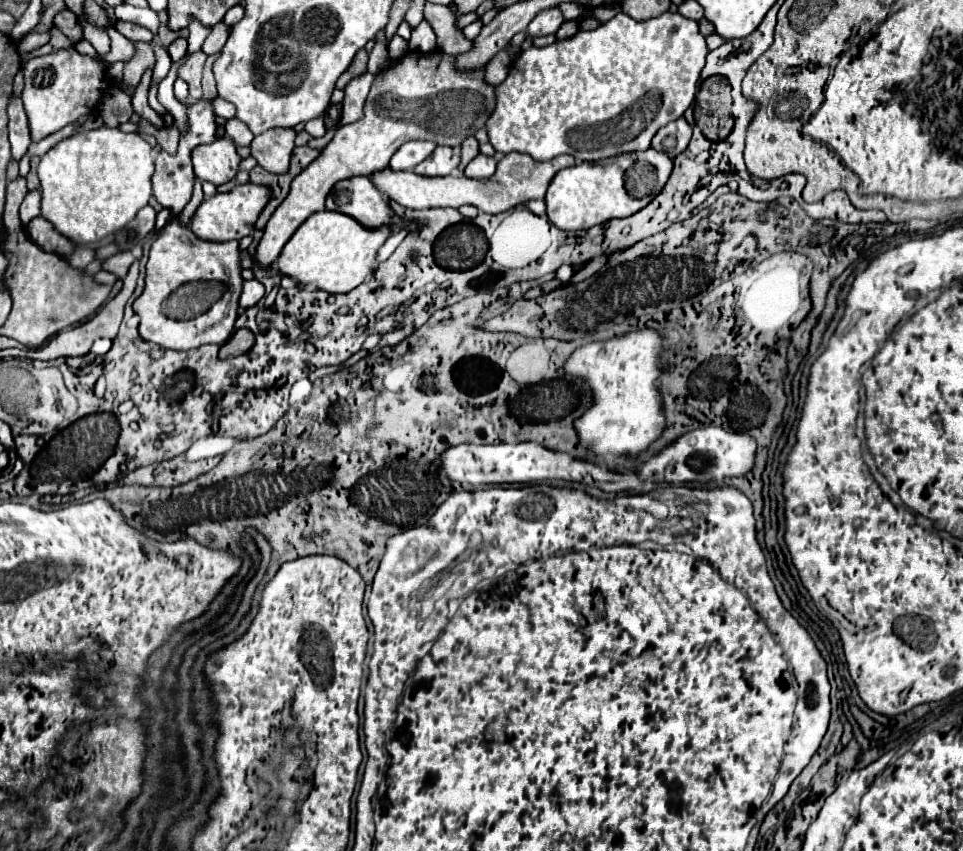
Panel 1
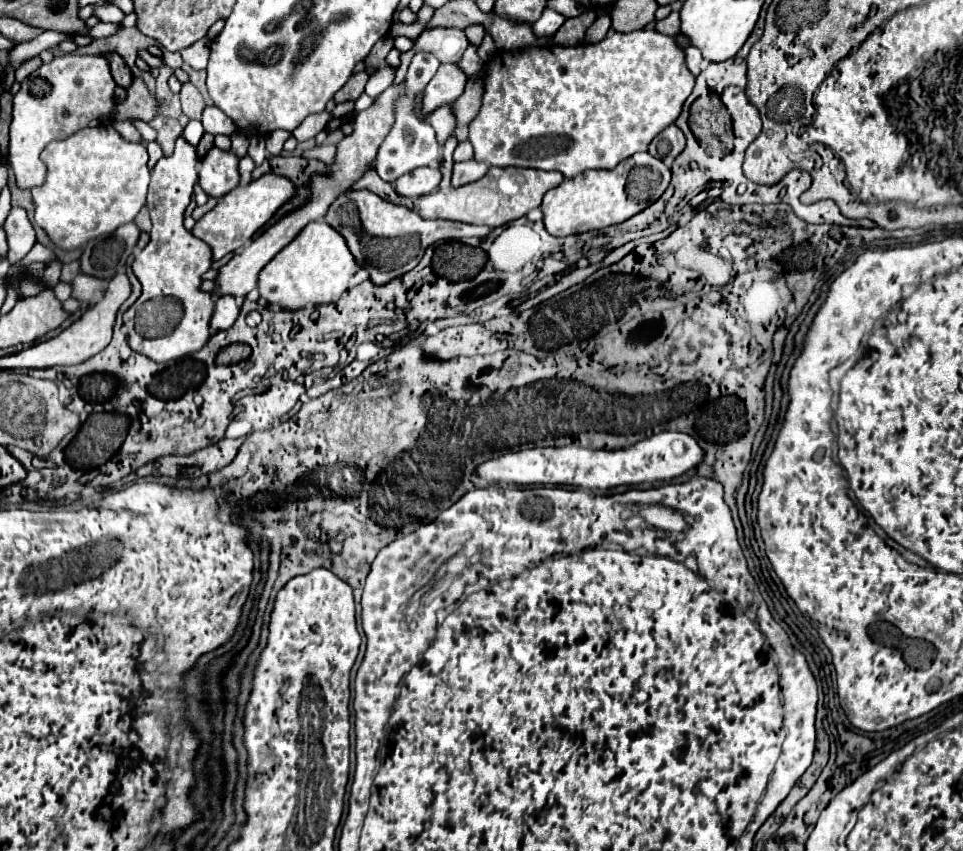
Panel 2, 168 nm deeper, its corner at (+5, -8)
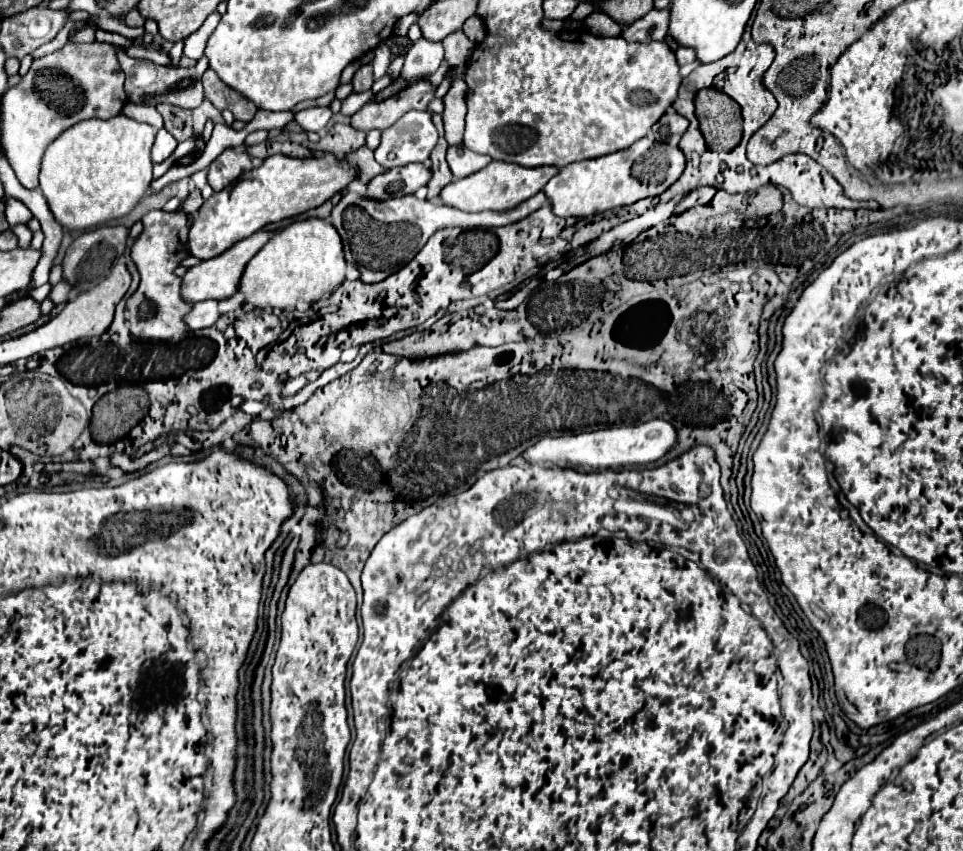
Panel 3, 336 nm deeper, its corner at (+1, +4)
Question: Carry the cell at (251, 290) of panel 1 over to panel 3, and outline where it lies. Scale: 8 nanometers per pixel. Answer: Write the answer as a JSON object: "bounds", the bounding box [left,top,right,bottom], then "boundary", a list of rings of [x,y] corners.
{"bounds":[185,301,219,331],"boundary":[[[201,301],[193,305],[193,311],[189,311],[189,315],[185,315],[185,325],[187,329],[197,331],[197,329],[211,327],[217,319],[219,319],[217,301]]]}

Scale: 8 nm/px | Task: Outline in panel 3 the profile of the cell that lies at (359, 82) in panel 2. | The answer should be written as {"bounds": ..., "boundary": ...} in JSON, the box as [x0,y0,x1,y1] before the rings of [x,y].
{"bounds":[353,65,373,91],"boundary":[[[363,65],[357,69],[357,73],[353,75],[353,89],[355,91],[369,91],[373,85],[373,67],[371,65]]]}

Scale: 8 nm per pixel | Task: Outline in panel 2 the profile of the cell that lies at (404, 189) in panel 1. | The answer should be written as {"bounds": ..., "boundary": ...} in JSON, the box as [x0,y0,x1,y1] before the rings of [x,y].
{"bounds":[417,167,563,227],"boundary":[[[491,167],[487,171],[487,175],[471,185],[463,185],[463,187],[449,187],[447,191],[437,189],[429,195],[417,197],[417,213],[423,219],[451,219],[451,221],[461,221],[461,223],[473,223],[473,225],[487,225],[487,227],[499,227],[499,225],[507,225],[513,219],[523,217],[527,211],[535,209],[541,205],[543,195],[551,189],[557,187],[563,181],[563,175],[557,171],[541,171],[541,169],[519,169],[519,167]]]}

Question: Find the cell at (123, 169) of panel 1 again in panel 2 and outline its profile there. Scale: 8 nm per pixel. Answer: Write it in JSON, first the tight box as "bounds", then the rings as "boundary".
{"bounds":[31,125,151,251],"boundary":[[[111,125],[81,129],[63,141],[49,143],[41,153],[47,165],[45,183],[31,189],[37,225],[57,247],[71,251],[131,223],[145,205],[151,179],[147,159],[143,143],[125,141]]]}

